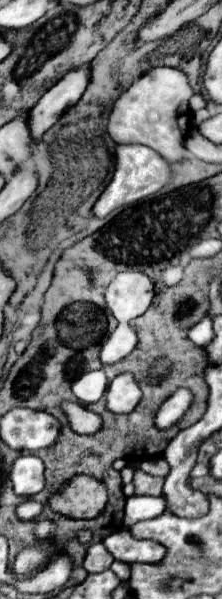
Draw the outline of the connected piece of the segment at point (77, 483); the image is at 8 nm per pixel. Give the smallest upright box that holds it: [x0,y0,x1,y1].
[49,476,107,518]

